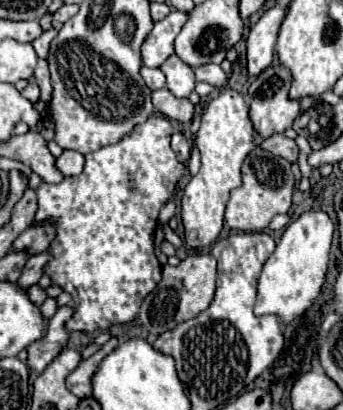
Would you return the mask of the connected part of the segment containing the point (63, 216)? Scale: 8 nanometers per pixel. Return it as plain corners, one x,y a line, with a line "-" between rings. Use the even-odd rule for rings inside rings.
154,113
118,143
88,153
80,175
64,177
58,185
42,183
38,187
38,213
34,225
48,223
56,229
56,237
48,249
50,261
44,265
44,273
50,277
52,285
62,287
74,297
74,315
66,321
68,331
98,333
116,323
132,321
138,315
142,299
158,285
162,265
154,253
154,229
158,225
160,209
174,195
176,185
186,171
170,149
172,133
174,129
170,121
164,115

